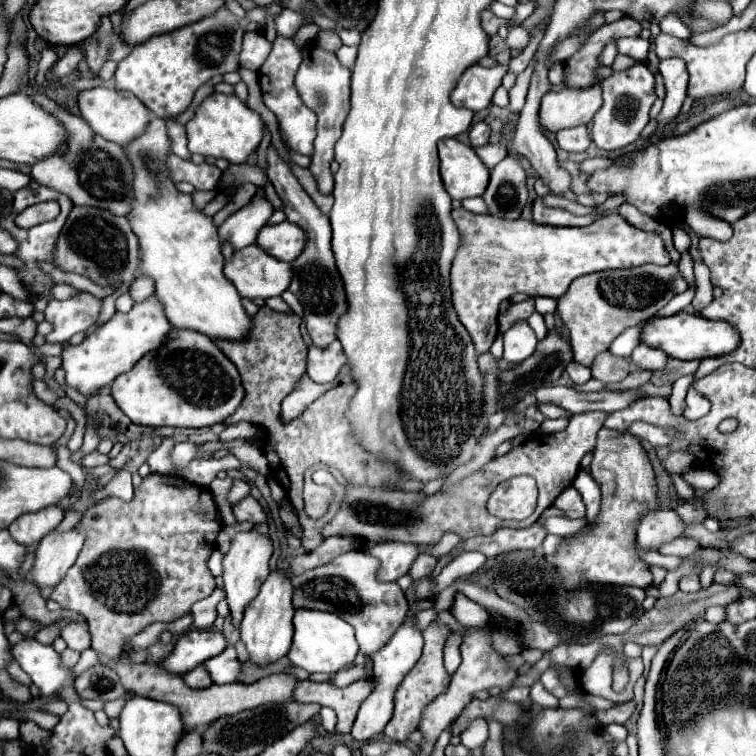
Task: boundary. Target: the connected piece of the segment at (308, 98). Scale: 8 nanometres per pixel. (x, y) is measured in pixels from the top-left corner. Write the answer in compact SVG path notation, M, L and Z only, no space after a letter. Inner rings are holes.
M315 42L301 48L303 62L297 70L297 90L303 98L303 102L317 114L317 138L315 138L315 154L309 166L309 172L315 176L317 186L323 194L329 194L333 190L333 174L329 172L329 164L333 160L333 146L339 140L345 124L345 116L349 114L349 94L351 94L351 70L345 68L333 52L321 50Z

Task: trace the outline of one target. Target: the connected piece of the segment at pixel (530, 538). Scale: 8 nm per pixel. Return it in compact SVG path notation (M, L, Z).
M539 522L531 524L529 528L521 528L521 530L497 528L497 532L489 534L489 536L477 536L473 540L465 540L463 550L465 552L479 550L487 558L497 556L497 554L505 554L511 550L537 550L537 548L541 548L545 534L547 532Z

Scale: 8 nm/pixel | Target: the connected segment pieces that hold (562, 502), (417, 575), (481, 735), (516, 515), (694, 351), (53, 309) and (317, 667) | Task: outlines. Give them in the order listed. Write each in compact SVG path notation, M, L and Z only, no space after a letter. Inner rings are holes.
M573 486L565 488L565 492L559 494L559 498L555 500L555 506L565 510L569 518L585 518L585 508L583 508L581 494Z
M420 553L412 564L409 574L414 581L431 574L437 564L437 559L429 554Z
M475 718L469 722L469 726L461 732L461 744L465 744L469 750L483 746L487 740L487 720Z
M515 476L501 482L487 502L487 510L497 518L525 520L533 514L537 502L537 486L529 476Z
M679 312L669 318L657 318L649 322L641 332L641 340L645 340L645 344L653 344L653 348L661 348L667 356L677 360L703 360L709 356L731 354L739 346L741 338L735 326L725 320L707 320L699 314Z
M77 292L67 300L51 300L45 310L47 322L55 326L55 330L47 336L47 342L67 342L73 334L85 332L93 326L101 312L101 298L95 298L87 292Z
M295 610L293 624L295 624L295 636L287 658L295 666L307 672L325 672L325 674L333 674L353 666L357 656L355 630L343 618L319 610Z

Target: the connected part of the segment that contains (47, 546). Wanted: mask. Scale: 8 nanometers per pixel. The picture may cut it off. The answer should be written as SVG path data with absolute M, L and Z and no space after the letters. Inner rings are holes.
M77 530L47 534L39 542L37 556L29 572L29 582L33 582L39 590L57 586L65 578L67 570L75 564L83 548L83 540L85 538Z

